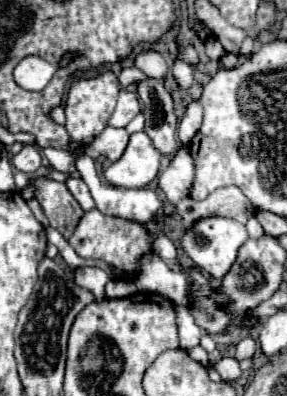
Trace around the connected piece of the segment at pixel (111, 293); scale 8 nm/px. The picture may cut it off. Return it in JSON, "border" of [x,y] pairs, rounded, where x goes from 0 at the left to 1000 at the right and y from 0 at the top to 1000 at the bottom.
{"border":[[[383,705],[369,715],[369,755],[425,755],[467,745],[467,710],[432,705]]]}

